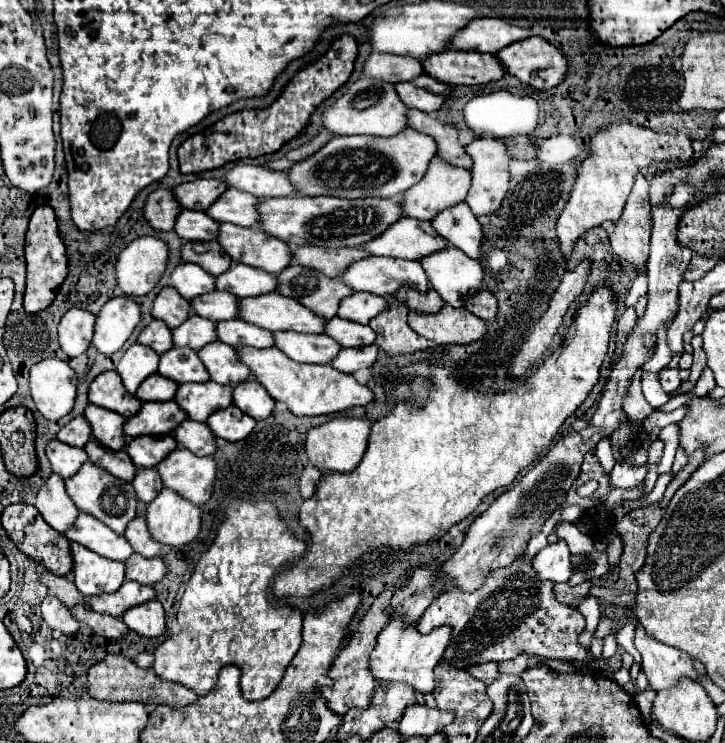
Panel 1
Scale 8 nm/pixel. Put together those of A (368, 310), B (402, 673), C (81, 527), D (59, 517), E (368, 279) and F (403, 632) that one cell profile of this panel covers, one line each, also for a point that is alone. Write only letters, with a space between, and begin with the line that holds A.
A
B F
C
D
E

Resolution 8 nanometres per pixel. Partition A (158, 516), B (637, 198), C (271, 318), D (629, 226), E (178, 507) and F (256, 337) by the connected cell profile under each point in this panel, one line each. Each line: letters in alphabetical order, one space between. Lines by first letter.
A E
B D
C
F

